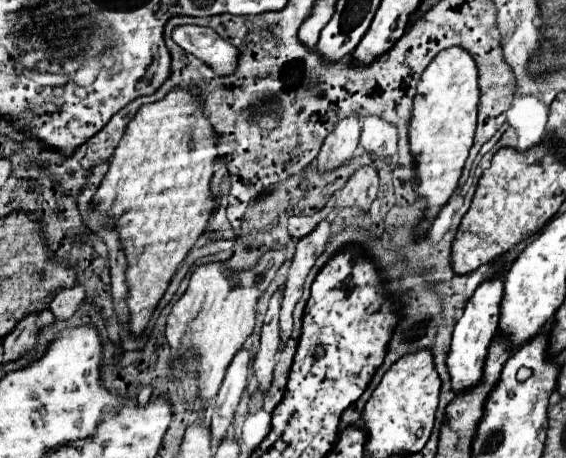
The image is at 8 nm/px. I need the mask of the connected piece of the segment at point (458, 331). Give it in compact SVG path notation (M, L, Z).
M498 273L496 277L490 277L486 281L482 281L476 291L472 293L464 315L458 319L454 333L452 333L452 347L446 359L450 377L452 377L452 389L464 391L472 385L476 385L476 381L482 379L482 367L484 367L484 359L486 359L486 349L490 345L490 341L494 339L494 335L498 333L498 321L500 321L500 303L502 303L502 295L504 295L504 273Z

